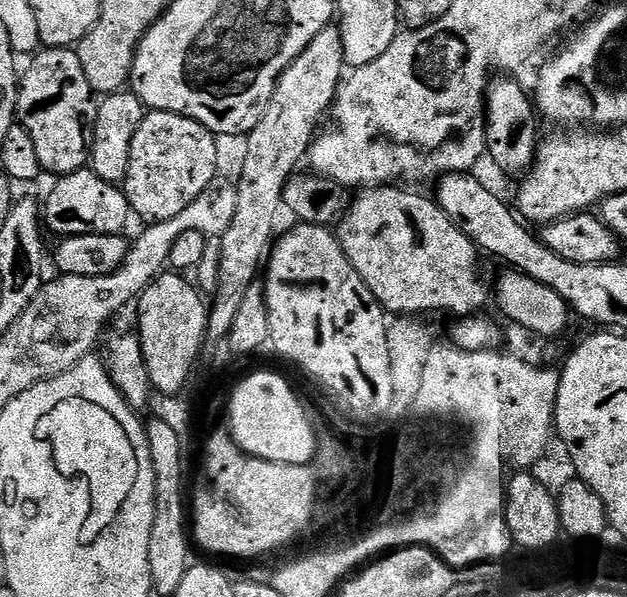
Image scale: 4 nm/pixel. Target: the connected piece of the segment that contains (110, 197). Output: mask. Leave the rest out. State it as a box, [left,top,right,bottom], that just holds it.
[41,169,132,237]

